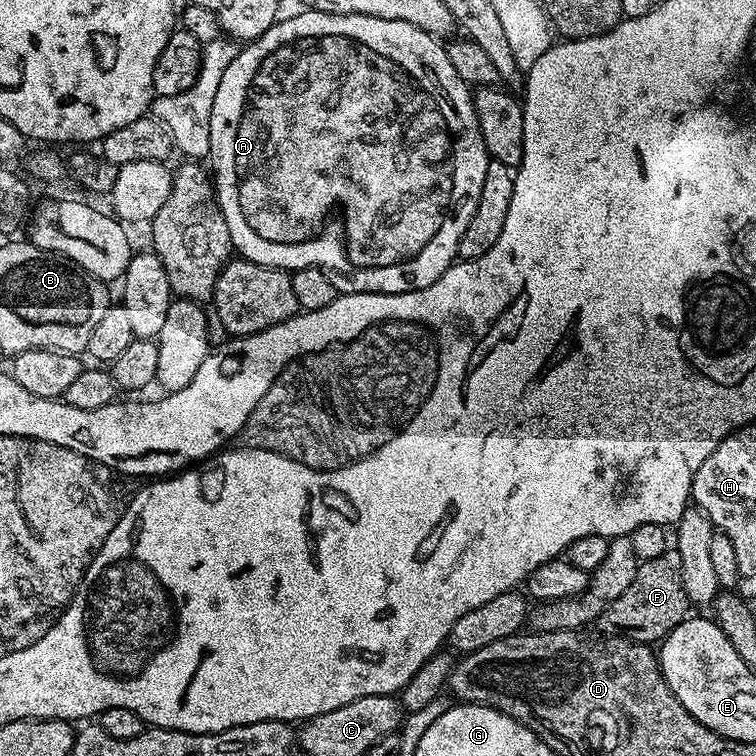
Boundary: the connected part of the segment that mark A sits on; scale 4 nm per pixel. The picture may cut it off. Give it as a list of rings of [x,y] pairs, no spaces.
[[[300,10],[297,16],[284,19],[277,19],[266,34],[245,43],[237,51],[234,62],[230,62],[230,66],[226,66],[226,74],[222,74],[218,94],[214,94],[208,156],[212,160],[210,168],[214,173],[216,201],[226,218],[233,249],[243,259],[267,268],[322,270],[340,294],[402,294],[422,290],[438,282],[438,278],[442,278],[457,259],[458,242],[462,242],[462,233],[466,226],[470,226],[470,218],[474,218],[490,159],[482,142],[470,85],[458,78],[458,70],[454,70],[450,62],[447,47],[437,37],[418,30],[418,26],[410,22],[369,16],[339,16],[333,12],[311,10]]]

